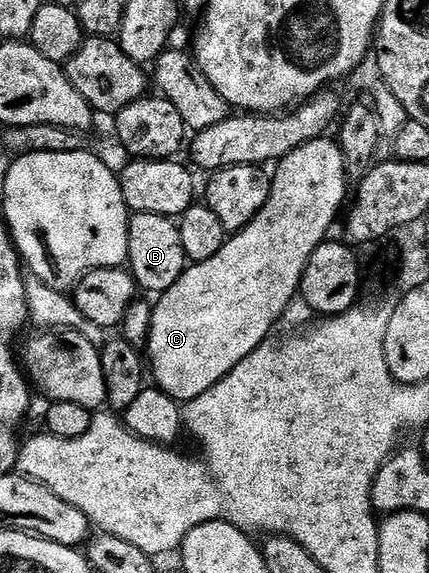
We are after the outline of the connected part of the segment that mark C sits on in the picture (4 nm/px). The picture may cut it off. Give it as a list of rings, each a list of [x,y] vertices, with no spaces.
[[[323,136],[312,140],[308,144],[296,148],[296,152],[292,152],[287,158],[277,163],[275,170],[278,171],[273,171],[270,195],[262,211],[244,229],[231,233],[225,239],[220,250],[216,252],[216,256],[203,258],[187,265],[186,270],[180,276],[180,280],[176,280],[176,284],[172,284],[172,288],[164,291],[157,301],[153,303],[148,337],[148,349],[150,348],[148,366],[151,371],[154,369],[153,385],[161,390],[163,394],[167,394],[169,398],[174,399],[175,402],[179,404],[191,402],[193,398],[200,396],[200,392],[208,392],[208,388],[212,388],[225,374],[232,372],[232,368],[236,368],[236,364],[240,364],[240,360],[244,360],[244,356],[248,356],[248,352],[252,352],[264,339],[271,337],[273,330],[270,329],[277,324],[278,317],[289,308],[294,294],[296,298],[299,293],[304,268],[308,264],[312,252],[316,252],[316,248],[327,241],[328,235],[326,233],[329,232],[330,225],[333,224],[334,217],[337,216],[338,209],[341,208],[342,201],[346,198],[346,174],[348,175],[346,158],[342,155],[342,148],[337,141],[330,139],[329,142],[328,139],[329,137]]]

